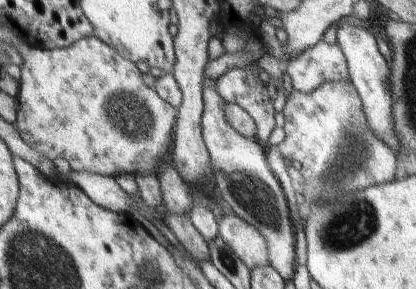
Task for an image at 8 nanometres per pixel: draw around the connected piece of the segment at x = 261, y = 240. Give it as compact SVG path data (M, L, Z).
M226 212L220 219L219 234L251 270L255 264L268 262L270 252L266 237L236 213Z

